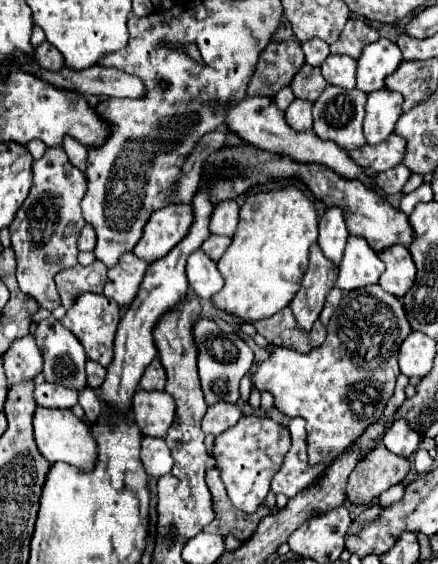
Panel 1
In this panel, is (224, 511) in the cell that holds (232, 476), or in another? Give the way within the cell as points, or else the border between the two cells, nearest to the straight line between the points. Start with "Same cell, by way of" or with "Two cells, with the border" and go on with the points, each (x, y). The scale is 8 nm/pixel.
Two cells, with the border (212, 466), (220, 471), (220, 476), (227, 490), (230, 502), (237, 509), (245, 513), (258, 511), (258, 508), (265, 502), (270, 492)

